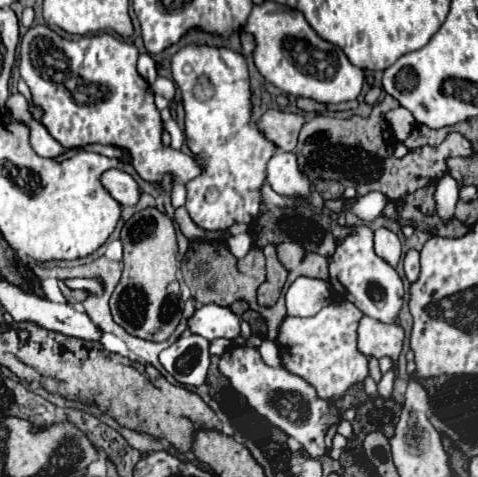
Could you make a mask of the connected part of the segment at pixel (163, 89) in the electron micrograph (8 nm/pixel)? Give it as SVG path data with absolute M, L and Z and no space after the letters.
M157 78L157 82L153 84L153 90L157 92L157 94L161 94L161 96L165 96L167 100L171 100L173 96L175 96L175 84L173 84L173 80L169 80L169 78Z

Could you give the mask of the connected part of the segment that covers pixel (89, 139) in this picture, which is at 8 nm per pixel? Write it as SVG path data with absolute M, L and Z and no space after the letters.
M31 26L21 38L19 54L19 74L31 90L33 104L41 110L41 124L63 148L81 148L87 144L119 146L131 154L137 174L151 184L161 184L167 174L175 176L181 184L201 174L199 164L191 156L161 142L163 122L159 110L155 108L155 96L149 82L137 72L139 50L133 44L117 40L111 34L65 40L49 26Z

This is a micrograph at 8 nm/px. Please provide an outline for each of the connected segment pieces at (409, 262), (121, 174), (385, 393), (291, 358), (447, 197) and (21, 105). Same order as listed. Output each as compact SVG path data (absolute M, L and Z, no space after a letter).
M411 248L411 250L405 254L403 262L405 262L407 280L409 280L409 282L415 282L417 276L419 276L419 252L417 252L415 248Z
M107 170L101 176L103 186L109 190L109 194L121 204L121 206L135 206L139 196L141 196L141 188L139 184L133 180L133 176L129 176L125 170Z
M389 370L387 374L383 374L381 382L377 384L377 390L379 390L379 394L381 394L383 398L389 398L389 396L391 396L393 390L393 382L395 382L395 374L393 374L393 370Z
M347 300L335 301L312 317L286 316L283 334L277 338L283 366L305 378L321 398L341 398L369 374L367 356L357 352L357 324L361 316L363 312Z
M445 174L439 182L437 182L437 190L435 190L435 198L437 198L437 212L445 218L445 216L451 216L453 210L455 210L455 204L459 200L459 186L457 186L457 180L451 176L451 174Z
M19 92L13 94L13 96L7 100L5 108L9 110L9 114L11 114L15 120L21 120L21 124L23 124L23 112L27 110L27 100L25 100L25 96L21 96Z

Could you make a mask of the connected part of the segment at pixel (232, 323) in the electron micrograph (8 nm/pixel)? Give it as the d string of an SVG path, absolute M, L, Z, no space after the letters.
M217 304L199 306L195 314L189 318L187 330L191 334L203 336L209 342L215 338L233 340L239 336L239 316L235 316L225 306L217 306Z

